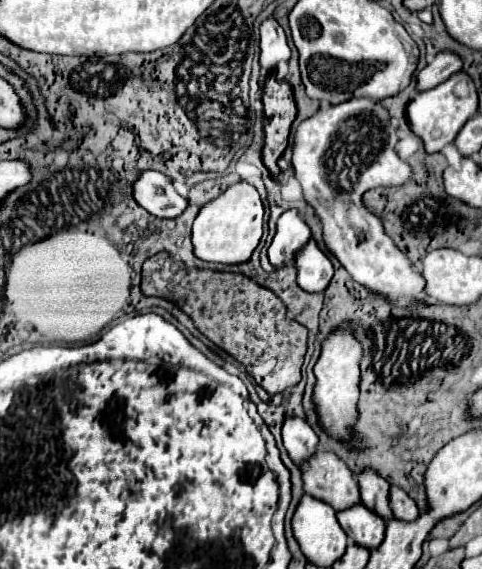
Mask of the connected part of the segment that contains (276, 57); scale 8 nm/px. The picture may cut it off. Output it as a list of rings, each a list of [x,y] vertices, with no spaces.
[[[265,19],[261,23],[261,75],[267,77],[275,71],[277,63],[281,61],[289,61],[291,57],[291,49],[287,45],[287,37],[283,27],[275,21],[275,19]]]

